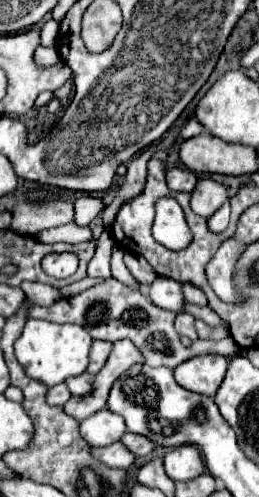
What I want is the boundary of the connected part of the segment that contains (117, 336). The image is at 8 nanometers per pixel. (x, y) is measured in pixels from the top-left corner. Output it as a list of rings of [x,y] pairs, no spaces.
[[[107,278],[103,284],[93,286],[77,296],[71,298],[61,298],[57,300],[53,306],[37,306],[33,304],[27,310],[27,318],[39,318],[39,320],[49,320],[55,324],[79,324],[83,326],[95,340],[107,340],[107,342],[117,342],[117,340],[133,340],[133,344],[137,342],[141,352],[145,352],[145,360],[149,366],[167,366],[167,368],[175,368],[179,366],[183,360],[189,360],[193,354],[209,354],[209,352],[217,352],[223,356],[233,356],[239,354],[241,348],[231,340],[231,336],[223,338],[223,340],[197,340],[193,342],[189,348],[185,348],[179,342],[179,334],[173,328],[173,320],[175,320],[175,312],[163,310],[159,306],[155,306],[143,292],[129,288],[127,284],[115,280],[115,278]]]

